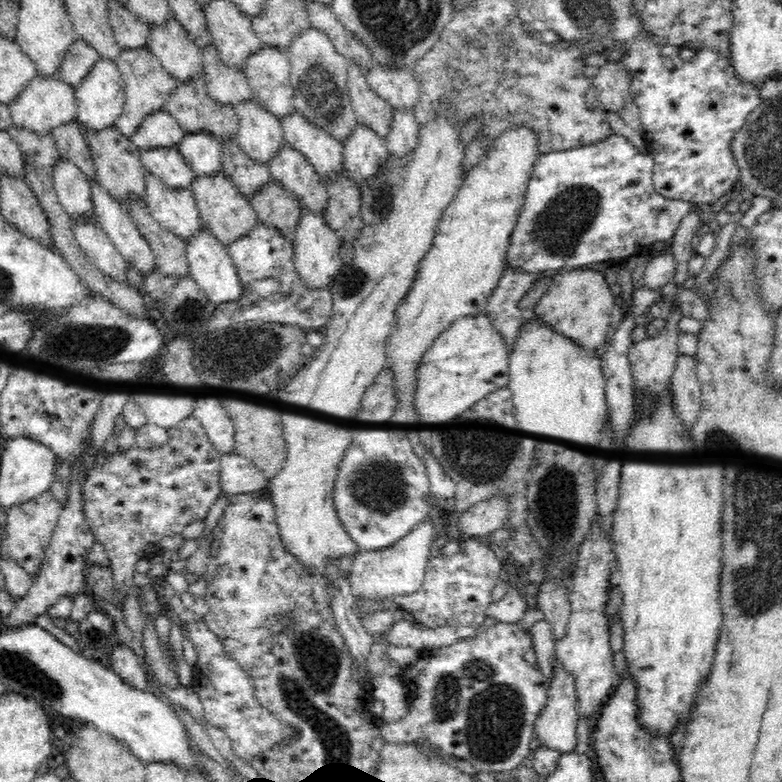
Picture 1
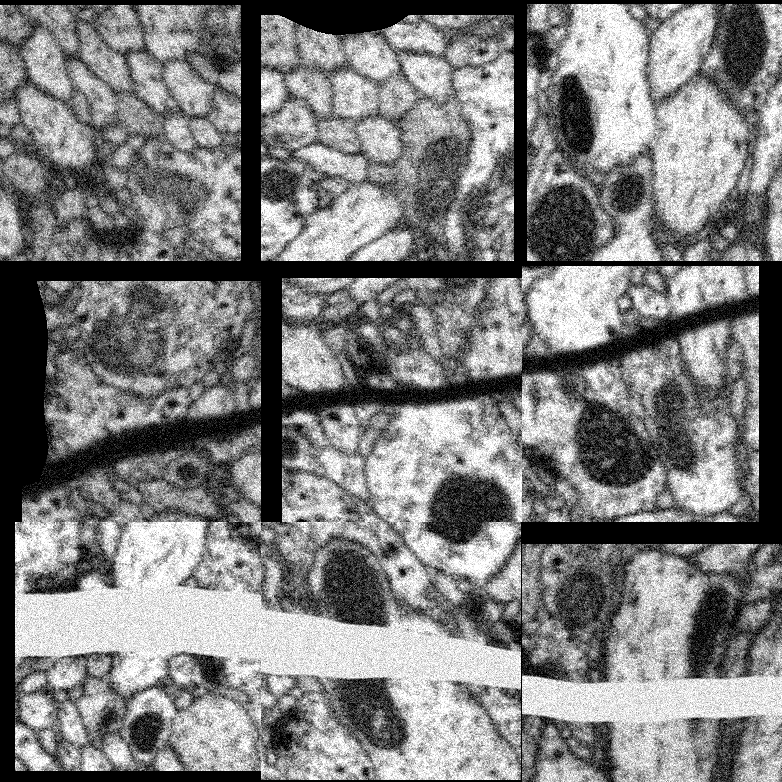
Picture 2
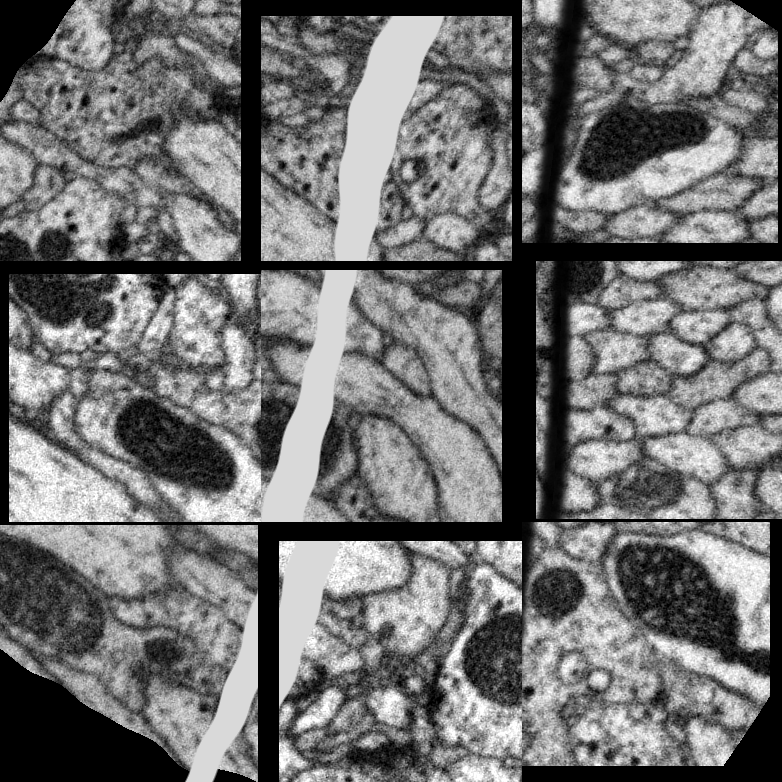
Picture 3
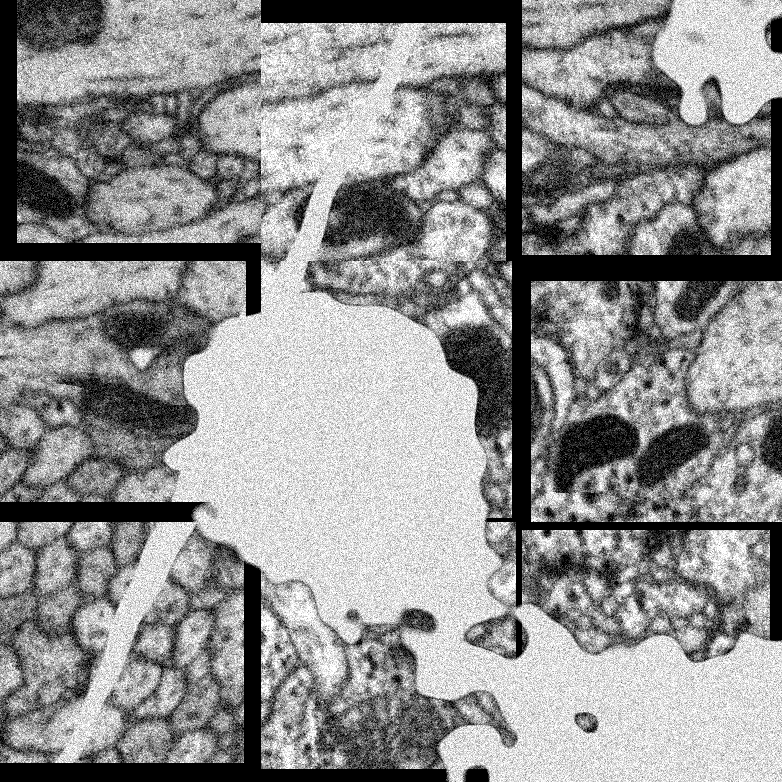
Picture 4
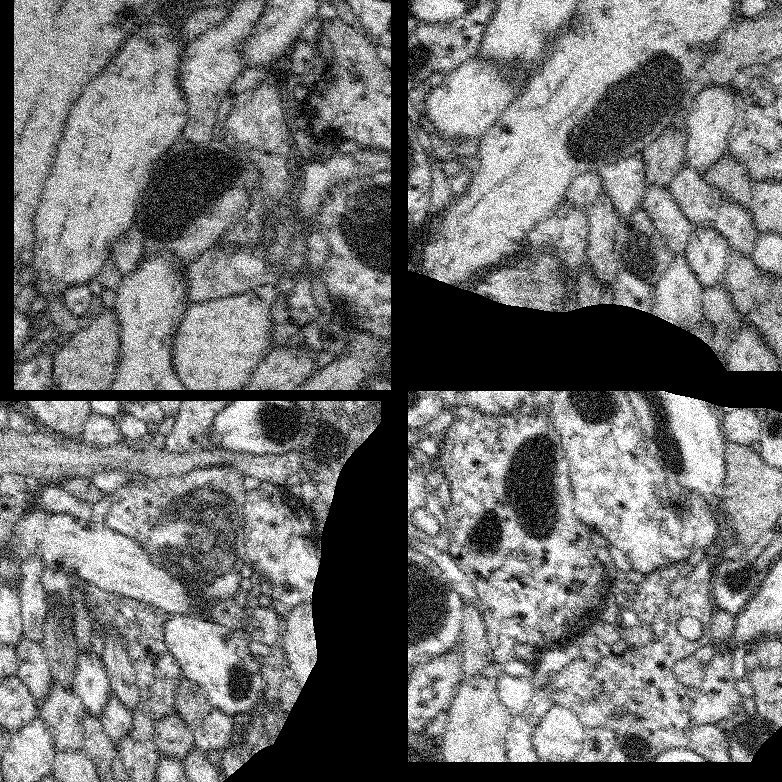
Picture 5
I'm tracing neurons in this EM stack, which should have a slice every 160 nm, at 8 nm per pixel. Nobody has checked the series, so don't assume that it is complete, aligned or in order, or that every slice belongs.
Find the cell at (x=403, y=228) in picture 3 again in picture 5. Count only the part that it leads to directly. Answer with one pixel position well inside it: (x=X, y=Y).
(x=515, y=692)

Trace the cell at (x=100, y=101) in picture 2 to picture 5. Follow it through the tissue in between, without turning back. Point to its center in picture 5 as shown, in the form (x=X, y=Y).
(x=90, y=683)

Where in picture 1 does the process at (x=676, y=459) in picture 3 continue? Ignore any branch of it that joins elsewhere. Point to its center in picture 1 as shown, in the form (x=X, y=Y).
(x=269, y=72)

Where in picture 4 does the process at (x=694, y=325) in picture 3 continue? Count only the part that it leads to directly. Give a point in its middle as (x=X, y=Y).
(x=156, y=645)

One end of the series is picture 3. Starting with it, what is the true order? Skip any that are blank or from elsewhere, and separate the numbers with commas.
3, 1, 5, 4, 2

